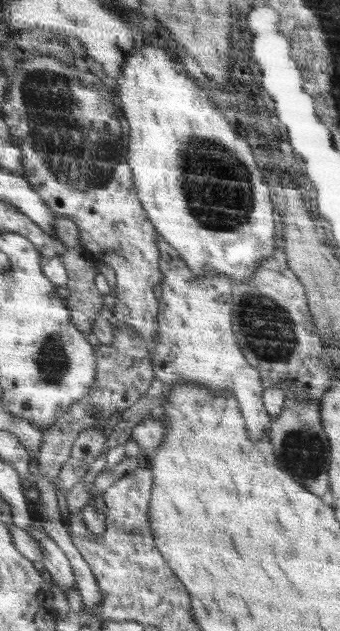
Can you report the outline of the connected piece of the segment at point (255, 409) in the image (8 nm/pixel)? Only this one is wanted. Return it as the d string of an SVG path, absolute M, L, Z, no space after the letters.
M158 236L158 247L162 247L162 283L158 283L157 294L160 309L157 315L157 334L154 334L153 376L167 383L194 382L205 385L215 394L231 391L242 407L242 415L248 423L250 439L255 442L270 429L269 412L264 404L264 384L257 368L252 367L236 343L231 324L231 289L233 281L218 271L206 270L203 276L195 275L183 259L162 236Z

